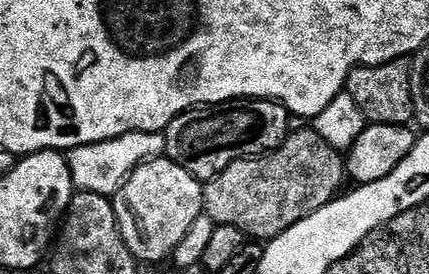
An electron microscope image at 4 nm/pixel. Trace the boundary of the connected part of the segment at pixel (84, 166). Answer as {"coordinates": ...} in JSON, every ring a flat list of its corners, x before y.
{"coordinates":[[128,132,119,138,68,149,67,159,73,187,77,192,94,192,100,196,116,197,124,188,125,179,139,165,158,159,164,151,165,137,159,132]]}

